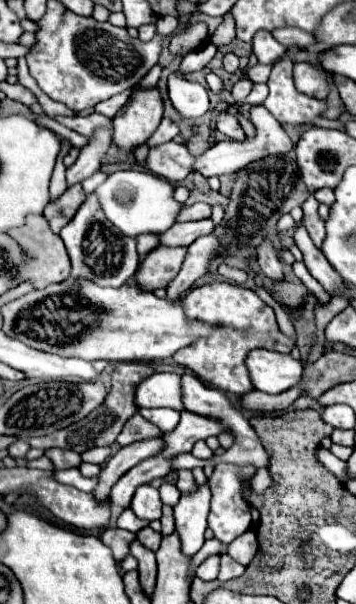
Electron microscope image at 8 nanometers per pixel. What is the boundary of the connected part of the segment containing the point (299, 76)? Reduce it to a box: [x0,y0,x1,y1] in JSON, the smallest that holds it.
[294,63,328,99]

